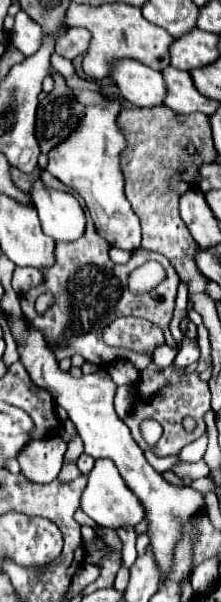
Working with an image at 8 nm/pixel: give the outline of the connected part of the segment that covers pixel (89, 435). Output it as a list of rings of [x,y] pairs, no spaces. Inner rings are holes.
[[[33,329],[25,331],[25,337],[19,347],[19,359],[25,365],[25,369],[31,375],[31,381],[37,383],[41,389],[49,391],[51,397],[59,407],[63,407],[77,427],[83,443],[85,443],[85,453],[99,459],[99,457],[109,457],[115,461],[123,481],[129,485],[129,489],[139,497],[143,509],[145,509],[145,519],[149,523],[147,535],[151,539],[149,549],[155,555],[157,569],[161,573],[161,581],[169,579],[169,573],[173,569],[173,555],[175,547],[183,537],[183,525],[193,517],[193,513],[205,503],[205,493],[193,489],[193,487],[177,487],[171,485],[157,473],[147,459],[143,457],[143,451],[139,445],[133,441],[129,427],[117,417],[113,409],[113,395],[117,385],[111,381],[111,377],[103,373],[91,373],[75,379],[71,373],[63,373],[55,361],[55,355],[51,353],[49,345],[45,343],[43,335],[33,333]]]

